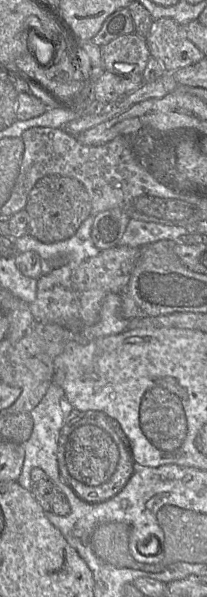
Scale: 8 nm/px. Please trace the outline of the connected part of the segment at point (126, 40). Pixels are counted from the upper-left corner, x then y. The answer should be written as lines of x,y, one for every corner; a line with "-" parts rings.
135,33
121,35
100,50
105,71
125,78
142,75
150,58
145,38

